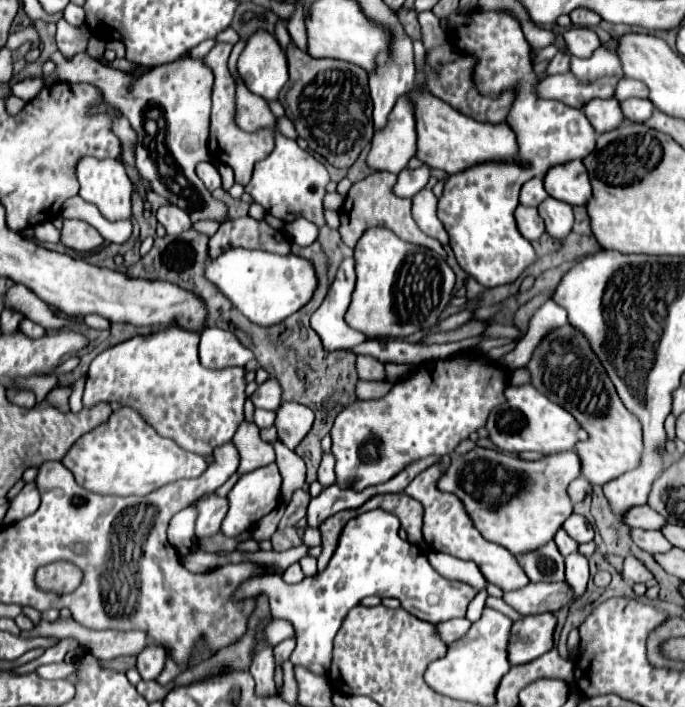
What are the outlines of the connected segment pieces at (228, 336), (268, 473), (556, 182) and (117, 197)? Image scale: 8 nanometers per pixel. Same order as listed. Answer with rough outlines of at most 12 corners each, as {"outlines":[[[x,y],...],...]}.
{"outlines":[[[201,333],[203,367],[245,367],[255,359],[231,333]],[[277,463],[241,475],[221,531],[247,531],[279,505]],[[585,165],[551,167],[545,191],[569,205],[587,205],[591,183]],[[115,159],[77,165],[79,197],[109,221],[131,217],[133,185]]]}

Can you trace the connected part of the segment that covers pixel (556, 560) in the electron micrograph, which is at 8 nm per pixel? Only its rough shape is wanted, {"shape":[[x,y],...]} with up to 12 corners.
{"shape":[[553,541],[517,561],[533,583],[565,581]]}

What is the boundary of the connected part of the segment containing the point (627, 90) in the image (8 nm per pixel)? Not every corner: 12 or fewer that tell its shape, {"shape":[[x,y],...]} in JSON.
{"shape":[[635,79],[617,85],[615,99],[649,97],[645,85]]}

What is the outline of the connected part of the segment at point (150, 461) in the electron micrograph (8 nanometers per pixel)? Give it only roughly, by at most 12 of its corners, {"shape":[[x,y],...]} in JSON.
{"shape":[[131,407],[79,437],[63,465],[87,491],[149,495],[199,477],[203,455]]}

